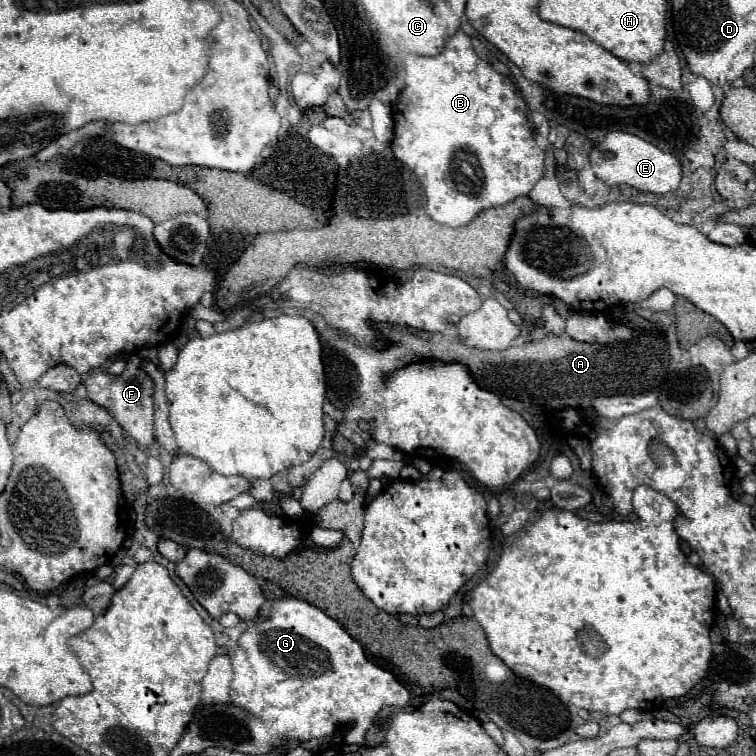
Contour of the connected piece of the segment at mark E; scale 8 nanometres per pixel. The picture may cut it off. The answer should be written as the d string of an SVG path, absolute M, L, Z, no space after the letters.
M623 131L607 133L605 139L591 149L589 161L591 161L595 175L607 187L629 185L637 191L667 195L667 193L677 191L677 187L681 183L681 163L671 153L665 153L659 147L655 147L653 143L649 143L637 135L631 135L631 133L623 133Z

